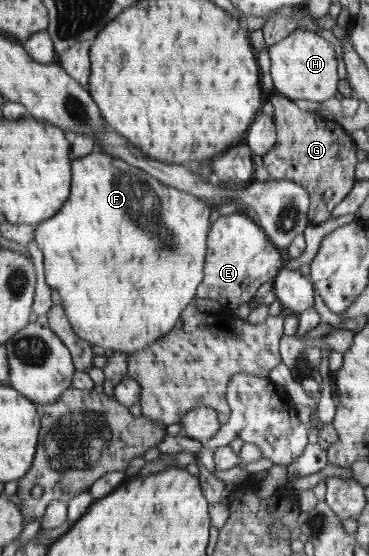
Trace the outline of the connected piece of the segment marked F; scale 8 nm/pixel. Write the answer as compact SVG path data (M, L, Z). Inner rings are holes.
M94 149L91 154L84 158L71 158L71 186L68 199L62 204L59 213L40 222L34 227L35 240L43 253L45 280L47 284L58 291L61 306L64 308L66 317L72 326L74 333L80 339L88 341L92 346L102 347L106 350L114 350L115 353L124 352L132 355L134 352L143 351L160 337L166 337L176 325L180 314L192 303L197 295L197 287L204 277L204 264L207 252L207 235L210 229L210 213L214 207L204 202L187 191L166 187L161 181L142 171L139 167L130 165L117 157L111 159L105 156L100 149Z

